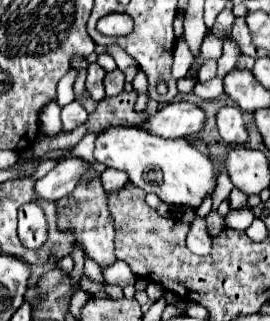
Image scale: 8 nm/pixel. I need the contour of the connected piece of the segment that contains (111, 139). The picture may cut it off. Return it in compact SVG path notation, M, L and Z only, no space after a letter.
M107 128L97 136L95 158L109 168L127 172L131 184L145 192L157 194L165 204L173 206L197 210L217 186L217 174L209 156L201 154L185 138L167 140L143 128Z

